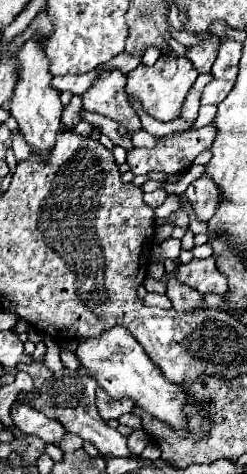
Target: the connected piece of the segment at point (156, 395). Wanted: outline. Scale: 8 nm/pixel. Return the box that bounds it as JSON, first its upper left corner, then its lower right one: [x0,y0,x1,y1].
[76,325,188,435]

